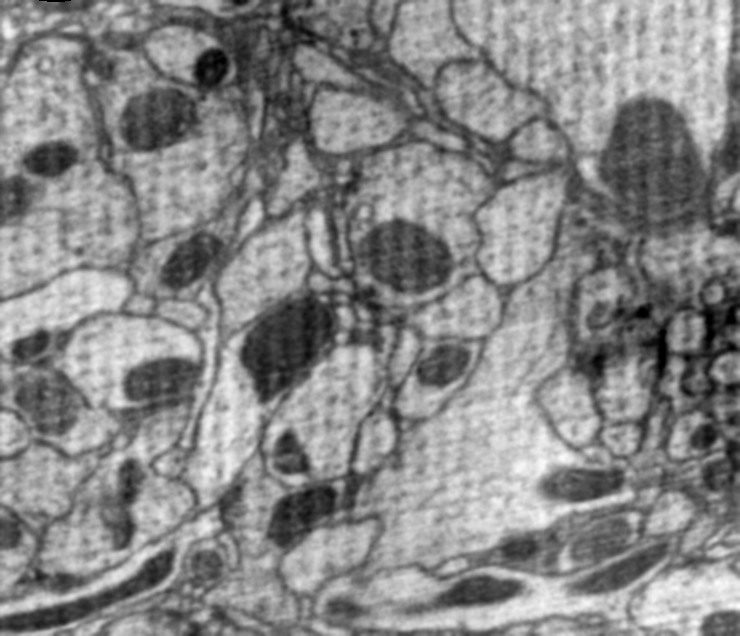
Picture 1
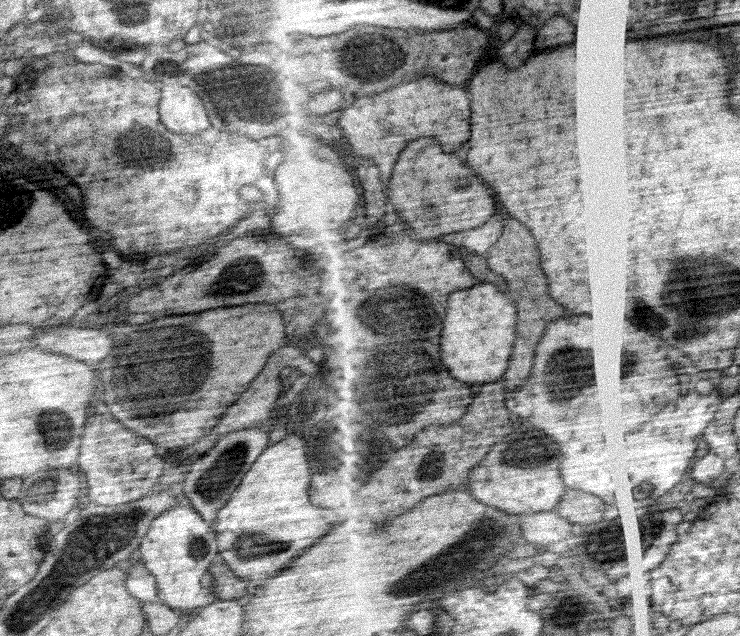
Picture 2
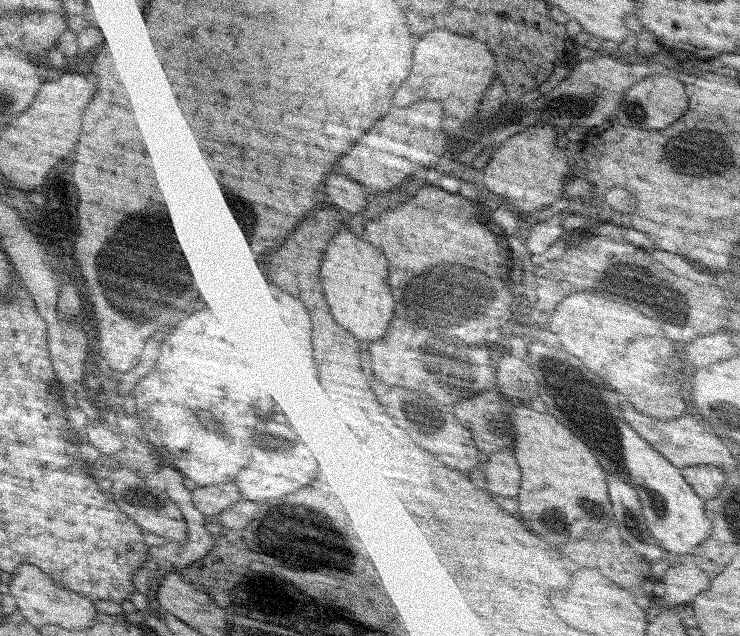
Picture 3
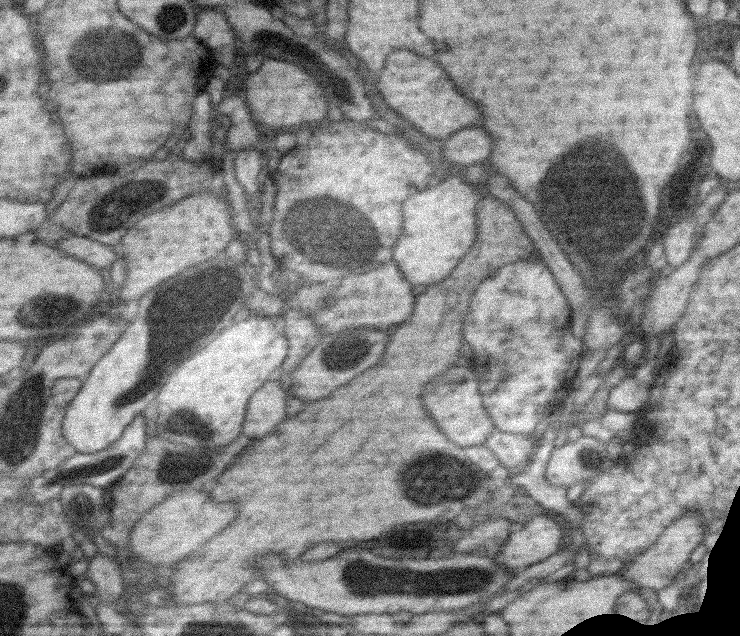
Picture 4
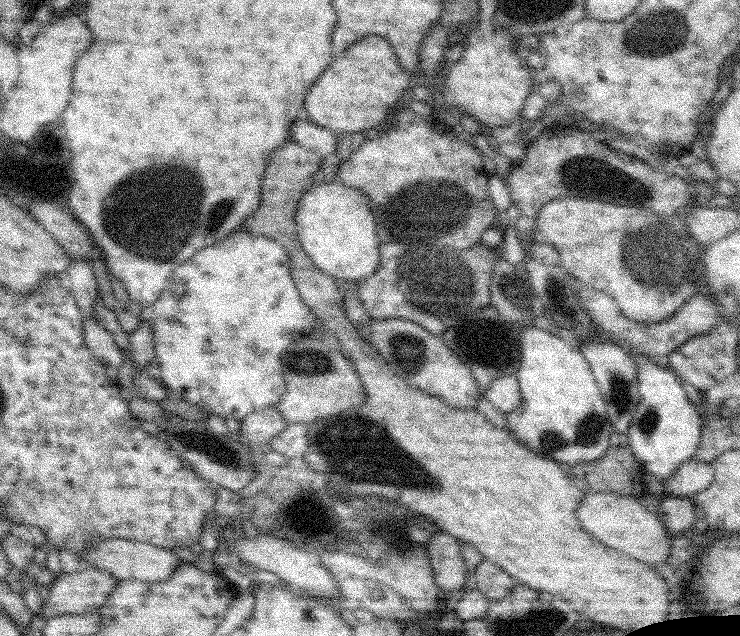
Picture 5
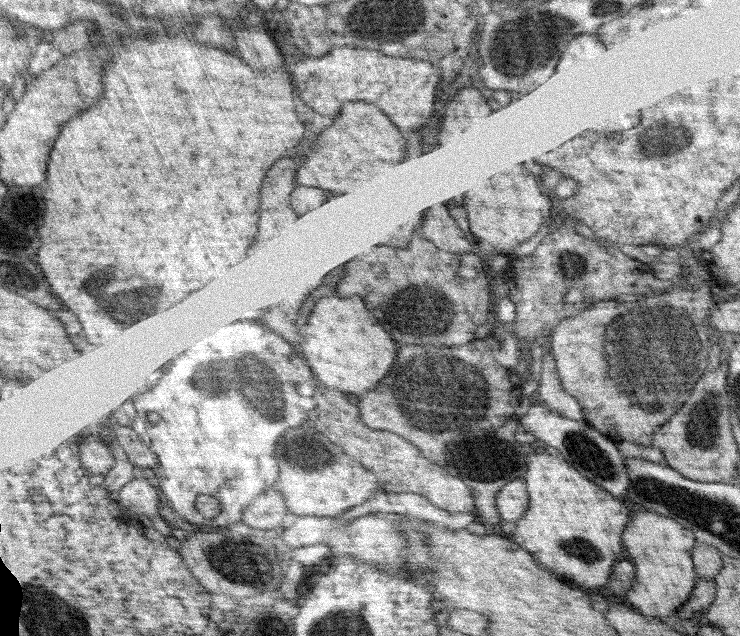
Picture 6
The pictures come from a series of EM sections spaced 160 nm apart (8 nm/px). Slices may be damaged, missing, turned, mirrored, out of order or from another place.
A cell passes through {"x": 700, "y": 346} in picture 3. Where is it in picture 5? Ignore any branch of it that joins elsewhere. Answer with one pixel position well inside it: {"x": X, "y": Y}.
{"x": 707, "y": 226}

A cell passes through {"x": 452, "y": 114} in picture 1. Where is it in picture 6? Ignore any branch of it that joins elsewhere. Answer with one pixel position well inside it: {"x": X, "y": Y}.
{"x": 360, "y": 156}

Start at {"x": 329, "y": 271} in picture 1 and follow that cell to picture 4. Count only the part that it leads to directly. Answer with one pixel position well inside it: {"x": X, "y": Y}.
{"x": 248, "y": 163}

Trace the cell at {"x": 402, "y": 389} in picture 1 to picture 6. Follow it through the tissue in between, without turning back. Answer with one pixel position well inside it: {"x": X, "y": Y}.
{"x": 403, "y": 470}

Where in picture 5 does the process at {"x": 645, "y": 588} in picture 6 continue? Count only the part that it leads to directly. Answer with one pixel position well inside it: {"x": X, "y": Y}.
{"x": 666, "y": 431}

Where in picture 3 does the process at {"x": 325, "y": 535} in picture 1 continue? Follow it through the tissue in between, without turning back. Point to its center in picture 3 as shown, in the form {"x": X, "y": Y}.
{"x": 596, "y": 604}

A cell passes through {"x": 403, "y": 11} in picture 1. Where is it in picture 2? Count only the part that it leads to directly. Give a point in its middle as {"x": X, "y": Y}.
{"x": 376, "y": 129}

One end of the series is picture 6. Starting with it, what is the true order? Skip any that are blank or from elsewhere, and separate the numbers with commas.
6, 2, 5, 3, 4, 1

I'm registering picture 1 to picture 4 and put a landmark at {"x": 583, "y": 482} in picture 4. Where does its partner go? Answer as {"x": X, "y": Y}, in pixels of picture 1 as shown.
{"x": 690, "y": 465}

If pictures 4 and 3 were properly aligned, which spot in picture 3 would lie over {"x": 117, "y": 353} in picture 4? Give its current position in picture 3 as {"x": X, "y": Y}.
{"x": 644, "y": 442}

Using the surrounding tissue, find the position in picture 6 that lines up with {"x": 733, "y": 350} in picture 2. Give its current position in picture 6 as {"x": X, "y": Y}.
{"x": 85, "y": 331}

